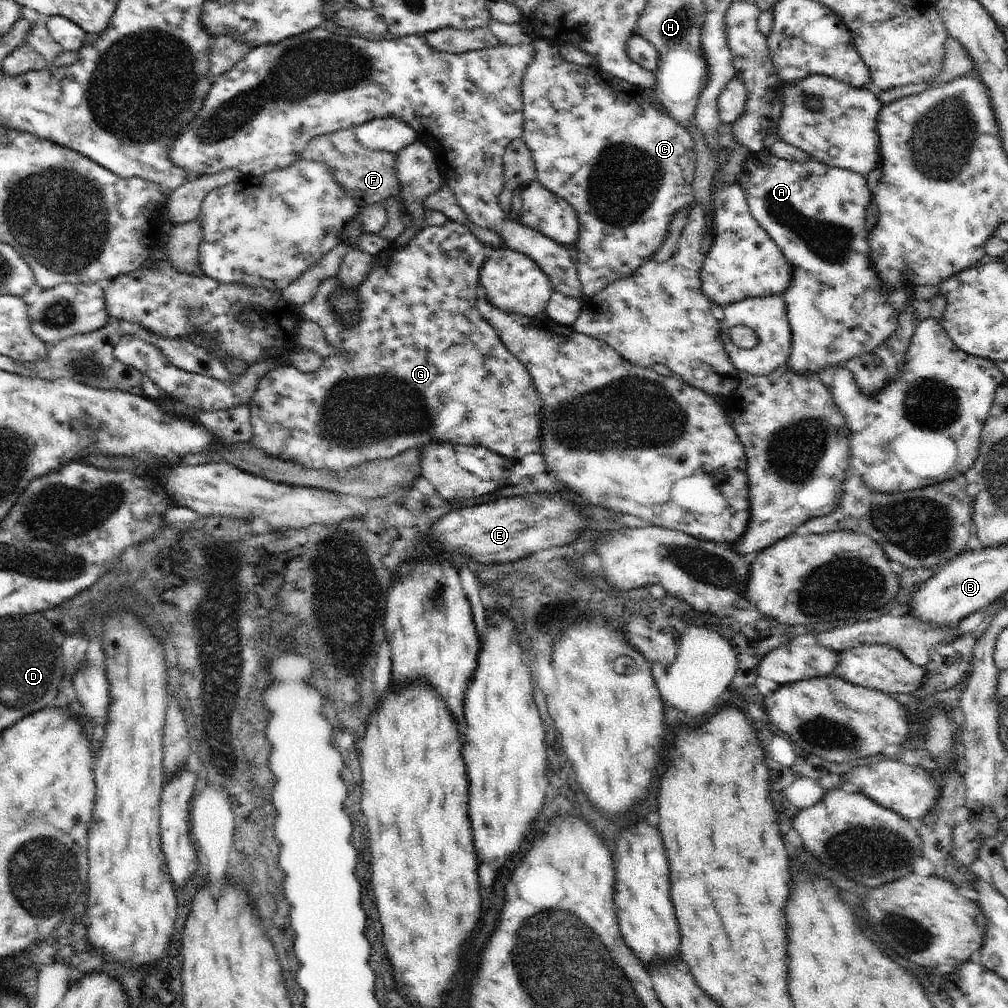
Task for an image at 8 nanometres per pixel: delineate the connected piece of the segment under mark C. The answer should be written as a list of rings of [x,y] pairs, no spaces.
[[[534,37],[531,44],[534,47],[535,55],[526,69],[522,81],[523,135],[521,139],[532,153],[536,169],[535,180],[540,181],[548,190],[566,200],[578,215],[581,229],[577,241],[571,247],[571,251],[576,261],[583,296],[593,297],[600,294],[610,283],[628,278],[643,264],[652,261],[655,252],[666,240],[668,229],[670,223],[674,220],[675,213],[694,204],[695,196],[692,183],[697,165],[697,160],[695,159],[697,156],[694,151],[695,142],[684,125],[646,102],[643,90],[639,86],[612,76],[604,72],[600,67],[577,65],[566,61],[560,55],[560,46],[548,42],[542,37]]]

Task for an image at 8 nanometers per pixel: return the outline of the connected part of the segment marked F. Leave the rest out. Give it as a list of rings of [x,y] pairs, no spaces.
[[[355,127],[340,129],[313,138],[308,146],[305,146],[301,158],[326,163],[334,180],[360,207],[374,203],[384,204],[389,196],[400,196],[401,188],[395,171],[395,153],[373,151],[362,146],[357,139],[355,129]]]

